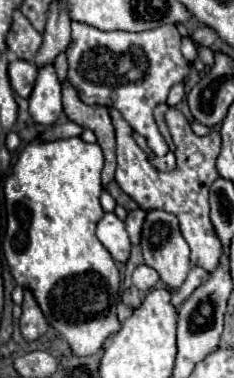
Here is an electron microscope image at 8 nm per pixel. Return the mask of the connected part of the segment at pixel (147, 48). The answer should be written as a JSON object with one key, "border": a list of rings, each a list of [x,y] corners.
{"border":[[[72,22],[72,42],[68,54],[68,78],[86,104],[102,104],[118,108],[132,128],[146,136],[148,146],[156,156],[164,156],[168,146],[160,136],[152,118],[152,108],[168,98],[174,84],[190,74],[190,62],[180,54],[182,36],[176,24],[164,24],[144,32],[98,30],[84,22]]]}

